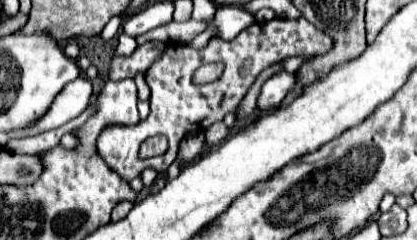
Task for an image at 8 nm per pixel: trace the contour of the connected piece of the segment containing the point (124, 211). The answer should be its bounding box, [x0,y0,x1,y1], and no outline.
[111,200,134,222]

